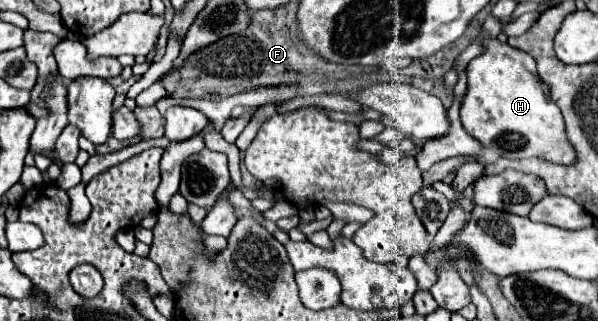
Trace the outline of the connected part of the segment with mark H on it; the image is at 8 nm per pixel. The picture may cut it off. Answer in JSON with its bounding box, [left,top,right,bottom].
[461,35,575,163]

